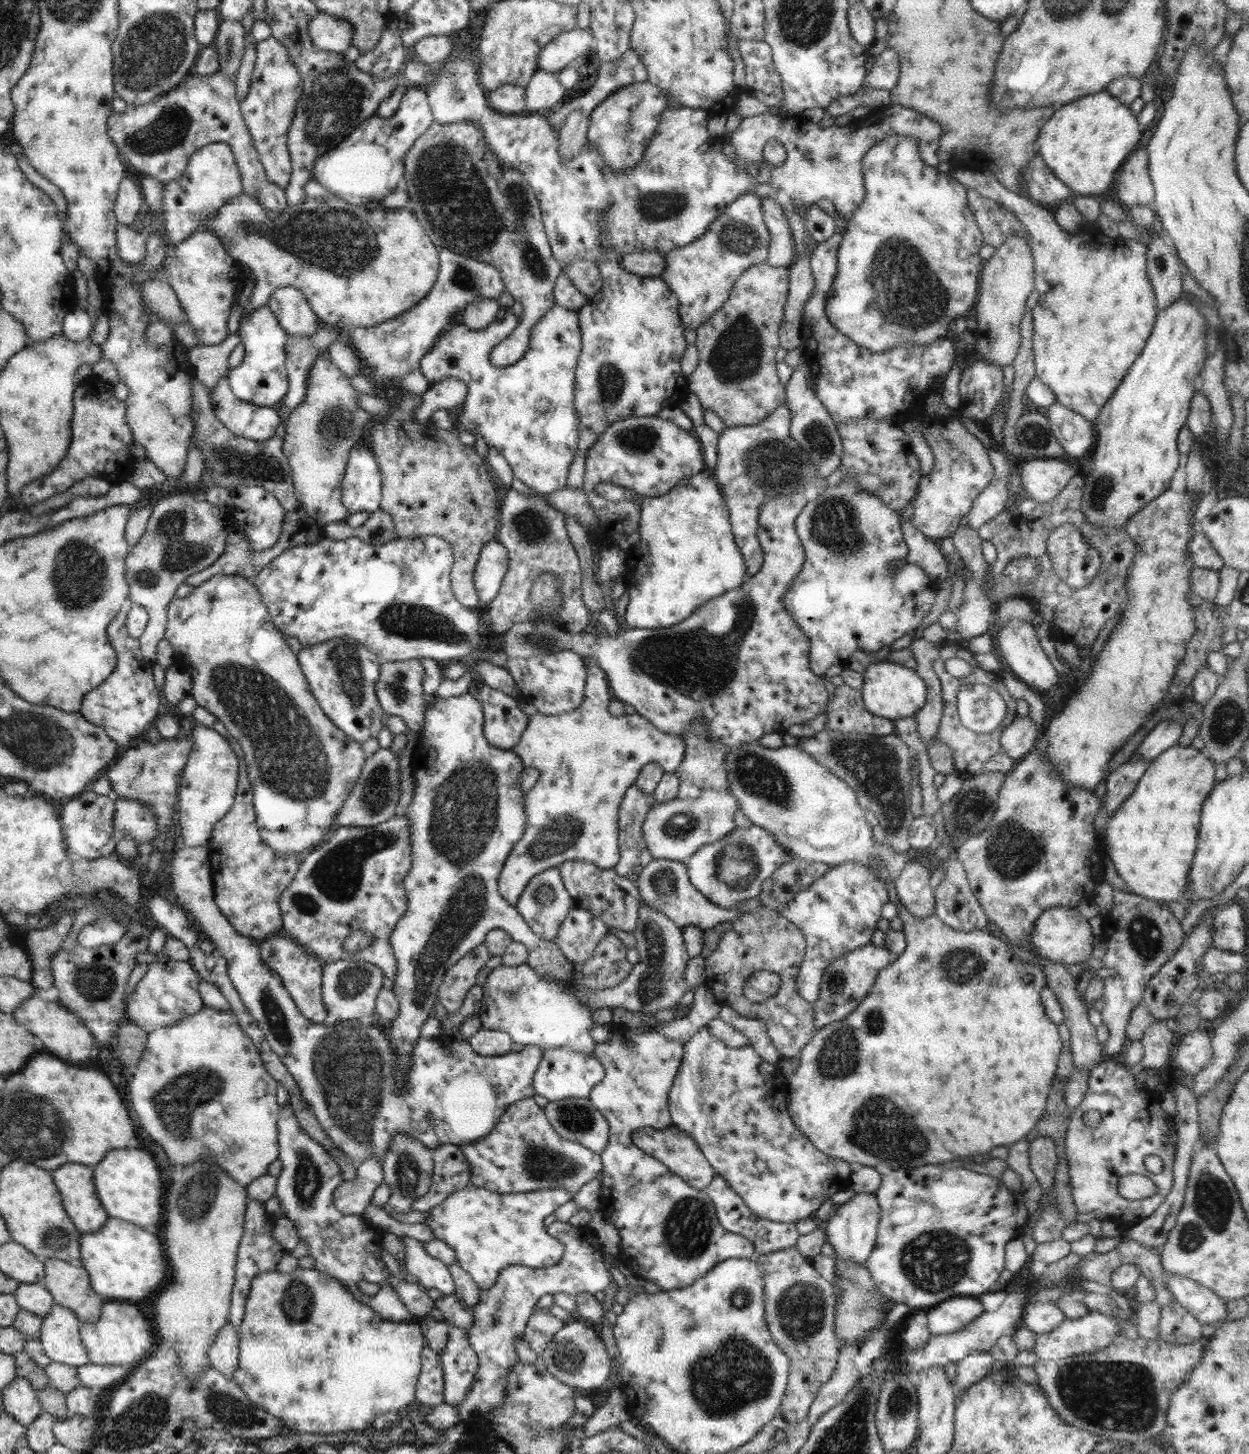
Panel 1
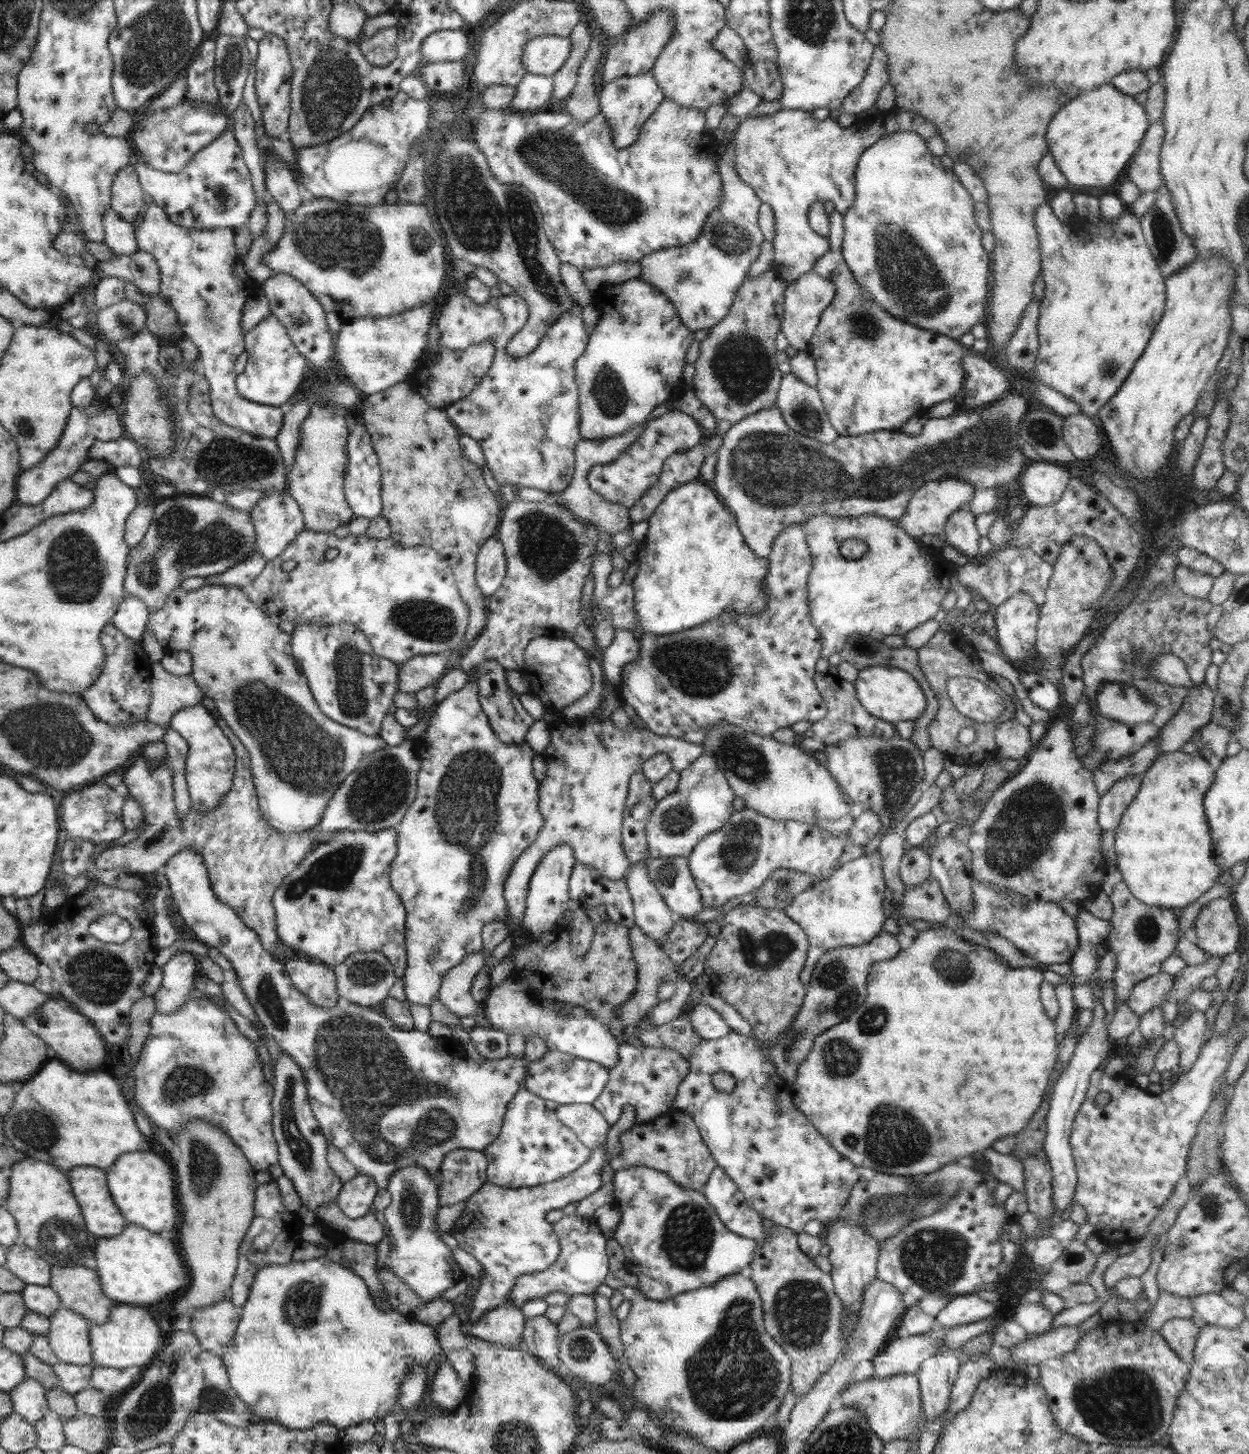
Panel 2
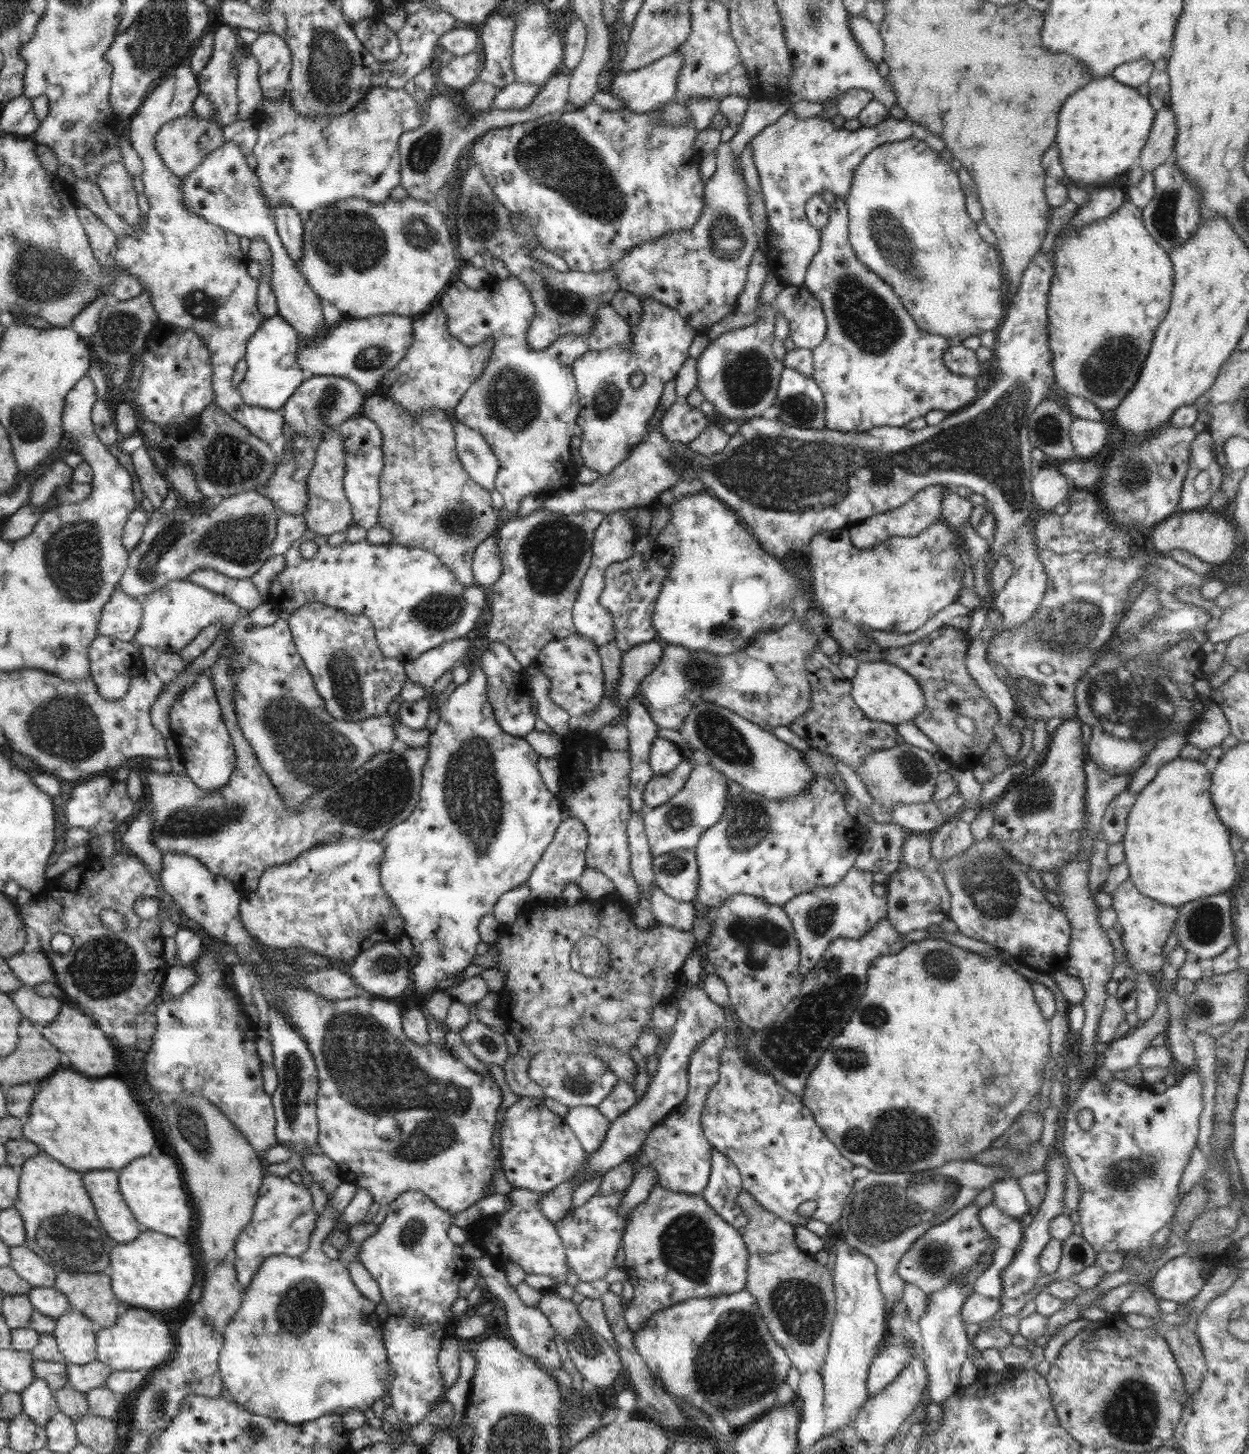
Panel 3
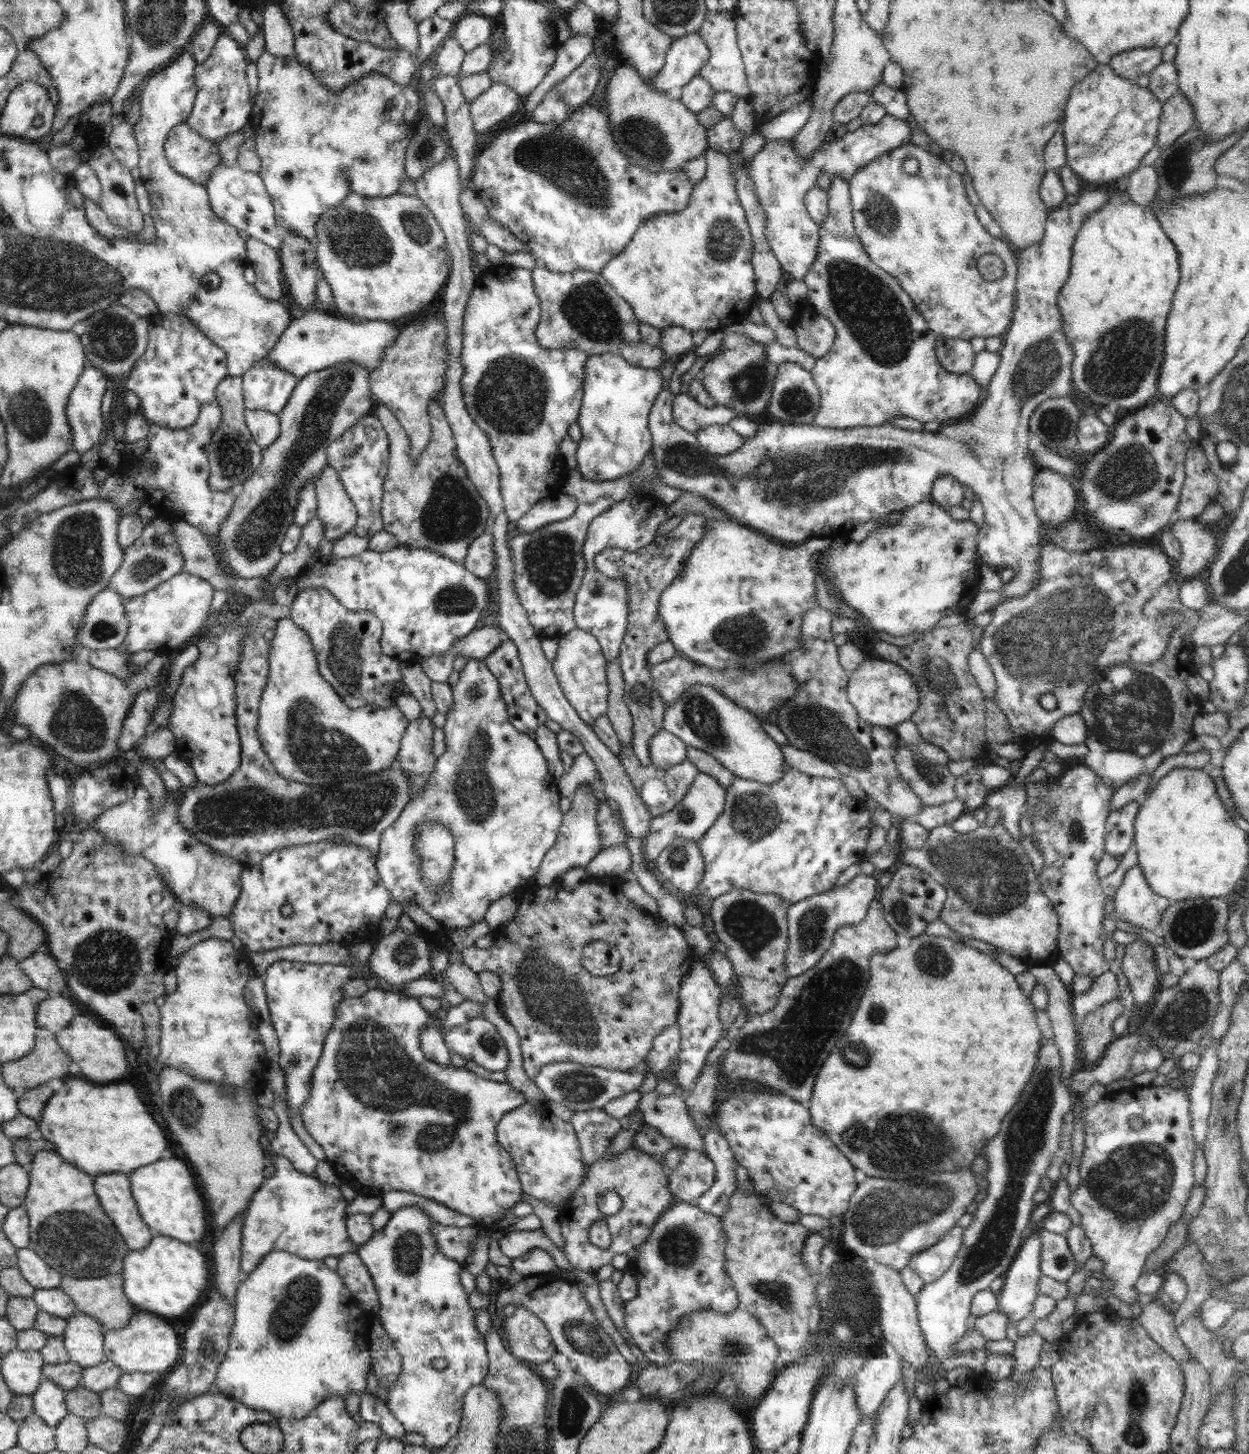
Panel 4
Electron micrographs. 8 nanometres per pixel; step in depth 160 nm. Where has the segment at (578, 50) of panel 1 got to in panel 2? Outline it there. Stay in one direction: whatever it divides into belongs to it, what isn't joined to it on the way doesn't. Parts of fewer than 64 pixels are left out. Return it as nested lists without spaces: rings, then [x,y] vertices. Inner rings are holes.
[[[540,34],[527,40],[523,50],[522,64],[530,74],[552,78],[566,62],[570,51],[571,40],[569,37]]]

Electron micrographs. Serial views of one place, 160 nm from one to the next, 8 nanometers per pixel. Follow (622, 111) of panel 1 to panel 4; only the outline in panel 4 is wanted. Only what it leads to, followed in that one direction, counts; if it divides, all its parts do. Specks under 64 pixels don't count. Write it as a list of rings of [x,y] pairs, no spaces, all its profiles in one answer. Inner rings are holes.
[[[697,33],[687,34],[674,39],[665,56],[664,66],[659,70],[657,77],[653,78],[653,90],[668,93],[672,88],[682,88],[698,71],[709,61],[710,49],[705,45],[702,37]]]

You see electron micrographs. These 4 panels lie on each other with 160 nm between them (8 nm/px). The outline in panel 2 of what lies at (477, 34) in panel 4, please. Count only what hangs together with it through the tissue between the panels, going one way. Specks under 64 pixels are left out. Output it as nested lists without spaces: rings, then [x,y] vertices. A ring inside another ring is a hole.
[[[465,28],[458,30],[439,30],[429,34],[421,44],[425,62],[458,61],[466,57],[470,50]]]

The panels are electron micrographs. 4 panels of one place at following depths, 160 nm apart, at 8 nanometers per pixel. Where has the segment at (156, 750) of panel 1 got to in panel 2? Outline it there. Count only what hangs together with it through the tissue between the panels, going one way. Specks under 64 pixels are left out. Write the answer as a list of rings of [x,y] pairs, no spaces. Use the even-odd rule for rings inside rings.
[[[208,697],[202,699],[204,707],[212,714],[220,729],[224,732],[224,736],[228,738],[234,748],[235,771],[232,786],[230,790],[223,796],[223,799],[212,809],[212,811],[190,811],[186,815],[178,817],[176,813],[176,805],[174,805],[174,787],[173,787],[173,770],[164,762],[159,763],[155,760],[146,759],[141,756],[134,760],[132,766],[122,774],[123,781],[126,783],[127,791],[131,798],[135,798],[138,804],[142,805],[144,814],[143,825],[144,833],[138,838],[124,844],[110,847],[100,852],[94,862],[94,866],[98,869],[111,871],[126,872],[130,875],[141,876],[141,874],[152,874],[157,870],[163,870],[169,858],[182,849],[195,850],[202,856],[207,869],[210,871],[209,881],[212,890],[217,897],[231,906],[238,915],[238,918],[244,922],[258,934],[261,945],[264,950],[278,958],[295,956],[296,952],[289,947],[284,947],[280,943],[278,933],[276,932],[277,922],[275,908],[273,907],[273,894],[282,884],[282,881],[302,862],[303,857],[310,852],[311,844],[314,842],[314,835],[310,837],[310,828],[302,834],[282,834],[272,828],[266,819],[262,818],[262,811],[258,805],[258,795],[254,786],[251,773],[250,757],[246,747],[240,743],[238,737],[234,735],[234,731],[226,724],[226,720],[220,716],[220,711],[216,708],[216,703]]]

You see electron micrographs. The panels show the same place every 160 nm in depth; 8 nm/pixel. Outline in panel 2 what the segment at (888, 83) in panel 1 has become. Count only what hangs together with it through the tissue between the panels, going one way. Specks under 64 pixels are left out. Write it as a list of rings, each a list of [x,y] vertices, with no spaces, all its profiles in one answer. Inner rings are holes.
[[[880,45],[876,46],[862,82],[844,99],[842,110],[859,115],[875,106],[882,87],[889,83],[888,61]]]

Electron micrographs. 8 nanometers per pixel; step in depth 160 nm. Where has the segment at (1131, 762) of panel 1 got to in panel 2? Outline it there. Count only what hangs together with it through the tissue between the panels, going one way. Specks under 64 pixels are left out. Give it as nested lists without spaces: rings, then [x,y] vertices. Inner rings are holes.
[[[1139,775],[1118,779],[1108,789],[1108,792],[1100,797],[1097,822],[1104,832],[1116,830],[1120,825],[1126,808],[1130,806],[1139,791],[1141,779],[1142,777]]]

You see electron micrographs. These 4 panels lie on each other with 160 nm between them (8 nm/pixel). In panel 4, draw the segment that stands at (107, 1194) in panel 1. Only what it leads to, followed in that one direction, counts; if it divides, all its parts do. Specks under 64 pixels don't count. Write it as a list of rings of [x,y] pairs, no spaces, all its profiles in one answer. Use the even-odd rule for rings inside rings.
[[[158,1160],[150,1166],[142,1166],[127,1173],[132,1185],[132,1195],[136,1201],[142,1221],[154,1234],[178,1239],[193,1245],[200,1245],[206,1236],[206,1208],[200,1192],[200,1184],[194,1172],[180,1160]]]

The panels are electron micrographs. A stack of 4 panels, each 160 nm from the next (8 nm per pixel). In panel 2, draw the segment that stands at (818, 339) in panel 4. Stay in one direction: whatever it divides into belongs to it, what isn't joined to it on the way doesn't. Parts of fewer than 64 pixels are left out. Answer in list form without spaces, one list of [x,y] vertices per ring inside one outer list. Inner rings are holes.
[[[813,271],[801,274],[787,285],[784,291],[783,319],[781,332],[786,335],[789,345],[798,351],[806,350],[819,324],[822,311],[832,302],[836,287],[824,277],[816,276]]]

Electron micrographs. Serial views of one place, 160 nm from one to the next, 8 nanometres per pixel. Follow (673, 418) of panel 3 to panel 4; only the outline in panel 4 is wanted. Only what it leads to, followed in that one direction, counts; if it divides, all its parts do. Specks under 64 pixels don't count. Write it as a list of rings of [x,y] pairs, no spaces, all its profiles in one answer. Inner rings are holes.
[[[688,392],[678,393],[674,397],[673,417],[675,423],[688,432],[695,433],[704,426],[726,425],[730,420],[740,416],[738,412],[724,406],[716,405],[706,408],[696,402]]]

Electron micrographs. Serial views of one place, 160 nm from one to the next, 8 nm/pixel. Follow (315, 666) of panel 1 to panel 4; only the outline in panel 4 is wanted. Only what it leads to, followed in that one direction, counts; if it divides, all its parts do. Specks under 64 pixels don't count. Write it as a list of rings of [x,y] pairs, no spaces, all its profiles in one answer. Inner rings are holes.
[[[312,587],[298,591],[290,608],[289,617],[308,633],[317,656],[318,671],[320,671],[322,679],[334,687],[334,691],[340,694],[346,707],[350,707],[350,709],[358,709],[364,705],[380,708],[392,707],[396,705],[400,696],[408,692],[402,683],[401,661],[382,654],[380,639],[383,626],[375,614],[368,611],[348,610],[332,596],[329,590]]]

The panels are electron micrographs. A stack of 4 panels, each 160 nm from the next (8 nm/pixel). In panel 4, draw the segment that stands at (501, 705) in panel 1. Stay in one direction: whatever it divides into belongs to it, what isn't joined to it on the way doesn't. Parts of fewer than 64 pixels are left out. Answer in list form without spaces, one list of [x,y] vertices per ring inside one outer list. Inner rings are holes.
[[[510,639],[502,642],[502,646],[492,656],[487,656],[484,662],[486,662],[488,669],[490,668],[490,673],[496,676],[496,679],[500,682],[500,693],[506,701],[508,715],[510,716],[509,721],[514,725],[514,728],[518,732],[528,734],[531,730],[536,731],[539,726],[544,725],[548,716],[530,694],[530,687],[526,683],[516,645]]]

